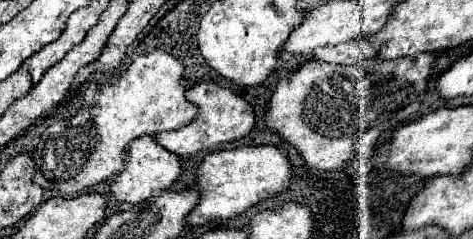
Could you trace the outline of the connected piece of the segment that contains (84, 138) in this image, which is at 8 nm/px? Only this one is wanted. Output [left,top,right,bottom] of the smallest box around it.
[33,50,197,196]

